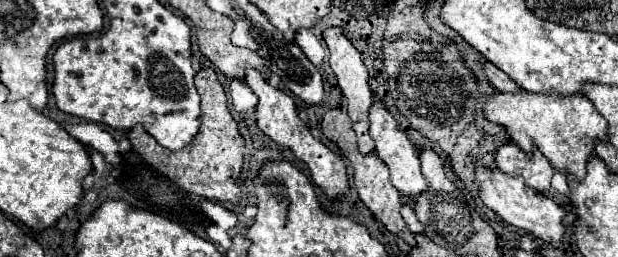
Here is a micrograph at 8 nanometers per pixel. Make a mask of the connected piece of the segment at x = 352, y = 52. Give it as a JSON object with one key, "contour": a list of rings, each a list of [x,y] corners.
{"contour":[[[325,29],[323,31],[323,39],[329,47],[329,65],[337,77],[337,85],[341,87],[343,91],[343,97],[345,97],[345,103],[347,103],[347,113],[349,113],[349,119],[351,119],[351,125],[353,125],[353,131],[357,133],[357,147],[359,147],[359,153],[361,155],[369,155],[375,151],[375,145],[373,145],[373,139],[369,137],[369,107],[373,105],[375,97],[369,89],[369,83],[367,83],[367,69],[363,65],[363,59],[361,59],[361,53],[351,45],[351,41],[343,35],[341,29]]]}

